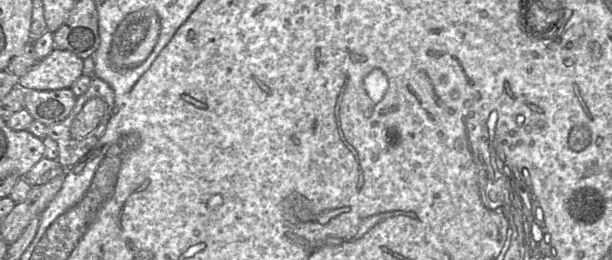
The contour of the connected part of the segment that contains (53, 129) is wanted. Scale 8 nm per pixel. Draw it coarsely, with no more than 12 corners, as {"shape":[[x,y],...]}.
{"shape":[[93,77],[69,115],[46,126],[60,168],[89,154],[114,111],[113,89]]}

